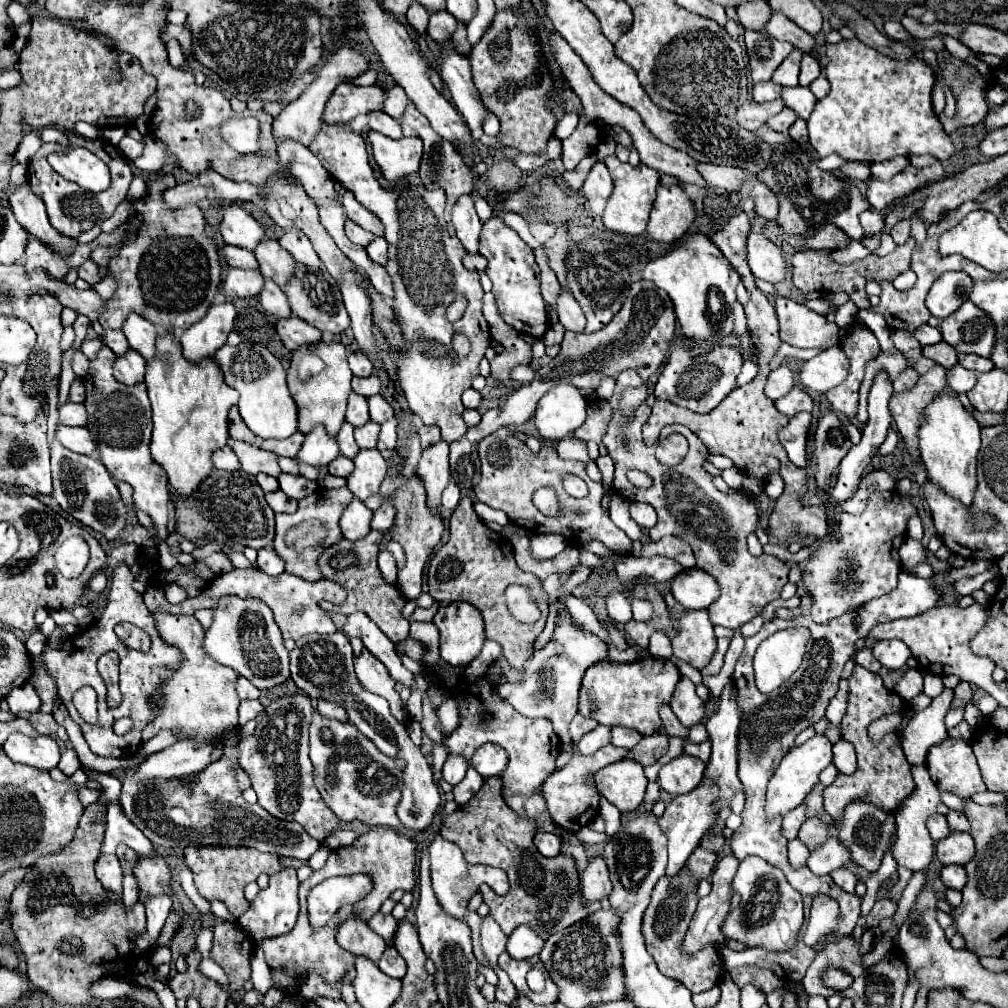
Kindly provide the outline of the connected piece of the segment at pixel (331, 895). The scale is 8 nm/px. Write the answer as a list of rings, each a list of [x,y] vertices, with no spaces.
[[[358,873],[350,877],[332,877],[316,885],[308,895],[310,923],[314,929],[324,927],[332,913],[336,913],[344,903],[354,903],[364,899],[374,887],[368,873]]]

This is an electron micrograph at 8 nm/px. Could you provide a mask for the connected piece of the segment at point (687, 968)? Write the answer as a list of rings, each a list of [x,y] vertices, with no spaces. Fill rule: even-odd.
[[[686,867],[674,879],[662,877],[656,883],[656,887],[652,891],[652,901],[644,913],[642,935],[646,939],[646,949],[650,951],[658,969],[666,977],[682,981],[682,985],[686,985],[692,993],[702,993],[720,983],[720,979],[724,975],[724,963],[722,963],[720,951],[714,945],[706,945],[702,951],[698,951],[694,955],[686,955],[682,951],[686,927],[692,919],[696,905],[698,905],[698,895],[696,895],[696,889],[692,887],[692,877]],[[674,911],[678,913],[678,919],[674,919]]]

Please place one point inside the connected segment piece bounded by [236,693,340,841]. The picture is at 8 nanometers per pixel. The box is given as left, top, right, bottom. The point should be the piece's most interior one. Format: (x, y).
(275, 756)

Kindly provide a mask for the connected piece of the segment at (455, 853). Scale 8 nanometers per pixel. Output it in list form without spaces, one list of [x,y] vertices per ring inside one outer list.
[[[440,835],[430,843],[430,875],[432,875],[432,889],[436,893],[436,899],[440,903],[440,907],[454,919],[466,921],[466,907],[468,901],[478,893],[478,887],[482,883],[488,883],[497,895],[506,895],[510,890],[508,875],[502,869],[496,867],[488,867],[488,865],[470,865],[460,847],[442,839]]]

